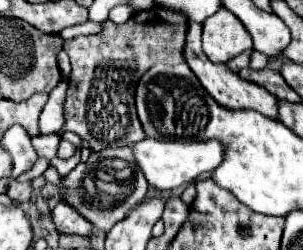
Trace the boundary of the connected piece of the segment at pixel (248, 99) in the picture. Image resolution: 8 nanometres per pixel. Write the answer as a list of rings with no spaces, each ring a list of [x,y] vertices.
[[[189,23],[183,59],[189,65],[189,69],[197,75],[197,79],[203,83],[207,93],[211,93],[211,97],[215,97],[215,101],[219,101],[219,105],[229,107],[229,109],[253,109],[253,111],[263,113],[265,117],[277,119],[277,97],[275,95],[267,93],[267,89],[263,89],[261,85],[255,85],[251,81],[243,79],[239,73],[231,71],[227,65],[207,61],[207,55],[201,49],[201,25],[199,23]]]

